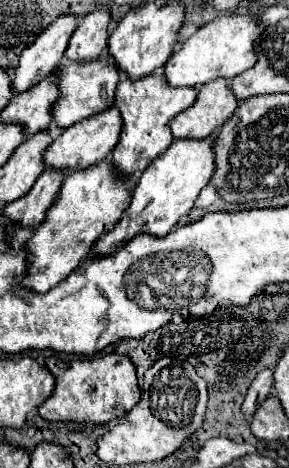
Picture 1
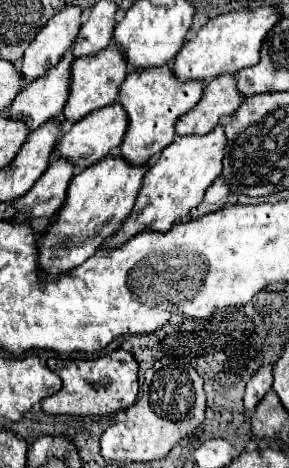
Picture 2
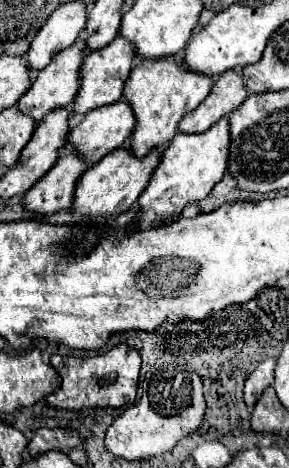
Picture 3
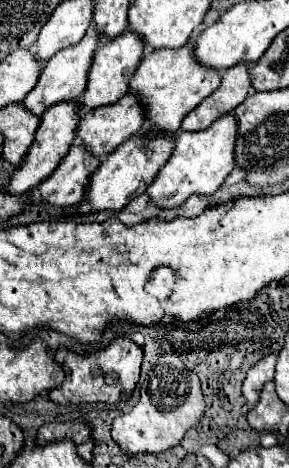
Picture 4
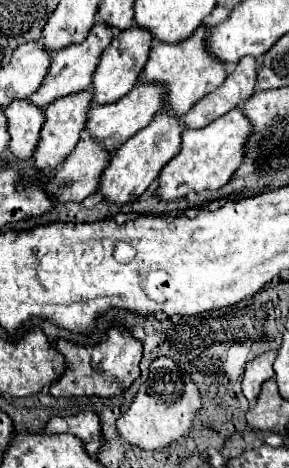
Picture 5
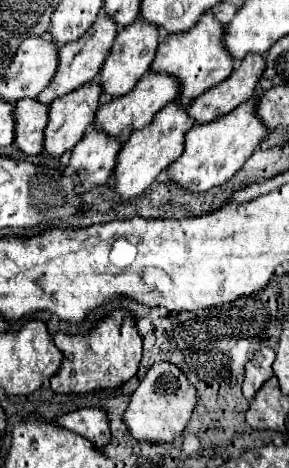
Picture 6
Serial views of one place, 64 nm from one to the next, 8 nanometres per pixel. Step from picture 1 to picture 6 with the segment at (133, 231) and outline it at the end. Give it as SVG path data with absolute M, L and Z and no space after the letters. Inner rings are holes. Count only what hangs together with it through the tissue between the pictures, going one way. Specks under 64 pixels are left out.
M258 94L234 108L230 114L210 124L198 124L188 130L182 156L168 166L168 172L178 186L192 188L192 192L206 192L210 188L226 184L242 168L242 164L260 146L264 136L268 136L268 128L264 128L264 122L260 120L260 116L256 116L256 100Z

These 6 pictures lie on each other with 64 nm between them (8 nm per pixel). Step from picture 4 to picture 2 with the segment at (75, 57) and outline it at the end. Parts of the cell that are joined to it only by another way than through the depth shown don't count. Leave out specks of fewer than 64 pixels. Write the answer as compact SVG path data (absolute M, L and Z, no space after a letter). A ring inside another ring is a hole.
M72 50L52 66L44 76L32 80L12 102L10 116L24 120L30 130L36 130L50 118L62 118L64 100L68 100L68 64L76 60Z

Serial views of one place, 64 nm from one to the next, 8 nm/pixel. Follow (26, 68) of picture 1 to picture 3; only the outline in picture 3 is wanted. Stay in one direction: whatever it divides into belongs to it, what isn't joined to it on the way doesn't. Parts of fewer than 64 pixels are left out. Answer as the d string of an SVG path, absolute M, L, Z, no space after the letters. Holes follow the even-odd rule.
M66 2L52 12L44 28L32 40L32 46L26 54L28 66L32 70L42 70L56 52L74 44L78 34L86 28L88 4L84 2Z

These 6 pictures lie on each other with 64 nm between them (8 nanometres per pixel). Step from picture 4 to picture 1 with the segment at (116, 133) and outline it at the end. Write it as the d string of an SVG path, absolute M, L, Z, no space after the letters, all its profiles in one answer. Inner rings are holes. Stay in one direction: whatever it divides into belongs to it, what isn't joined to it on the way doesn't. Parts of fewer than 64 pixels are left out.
M108 108L108 112L100 112L100 116L84 120L84 124L74 124L72 128L66 128L44 152L44 162L46 166L64 168L68 172L84 170L110 156L118 138L120 138L120 112L116 112L116 108Z

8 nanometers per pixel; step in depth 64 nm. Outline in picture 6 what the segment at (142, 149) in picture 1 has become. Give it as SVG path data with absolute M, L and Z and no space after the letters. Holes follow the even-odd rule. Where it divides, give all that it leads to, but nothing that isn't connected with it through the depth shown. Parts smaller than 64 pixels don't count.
M208 10L206 16L196 22L196 28L192 28L192 32L186 32L184 36L166 36L158 46L152 70L176 76L182 84L182 94L178 100L188 106L204 90L210 90L226 80L234 70L234 60L224 48L224 24L218 22L212 10Z

